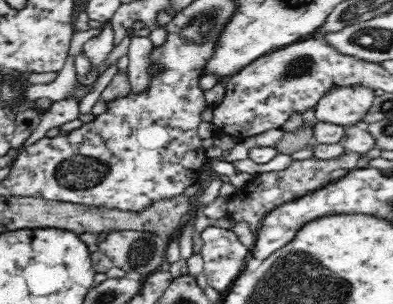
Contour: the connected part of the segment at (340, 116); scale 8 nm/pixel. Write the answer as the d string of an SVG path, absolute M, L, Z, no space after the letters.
M333 86L315 106L316 118L337 126L361 125L365 112L374 102L372 88L364 86Z

